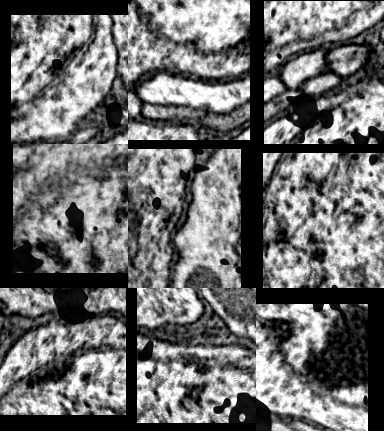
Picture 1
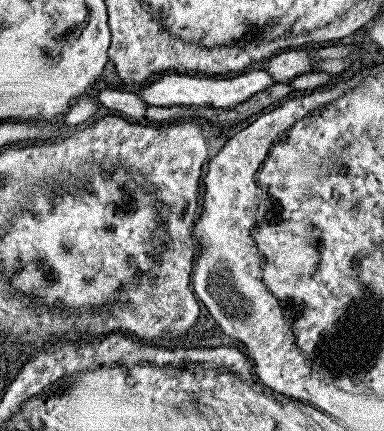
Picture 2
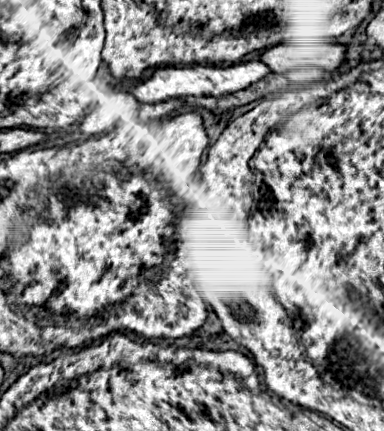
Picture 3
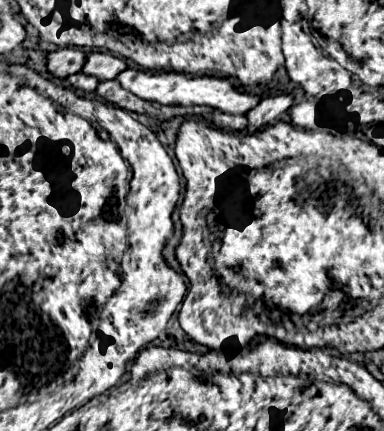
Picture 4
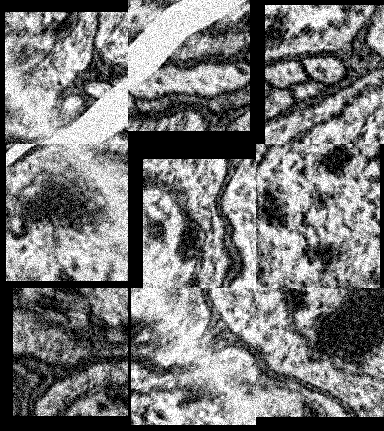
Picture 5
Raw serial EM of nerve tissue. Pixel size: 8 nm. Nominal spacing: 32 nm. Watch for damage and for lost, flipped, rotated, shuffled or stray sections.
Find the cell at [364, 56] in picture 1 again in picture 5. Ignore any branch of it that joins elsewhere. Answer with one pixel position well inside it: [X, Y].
[330, 69]

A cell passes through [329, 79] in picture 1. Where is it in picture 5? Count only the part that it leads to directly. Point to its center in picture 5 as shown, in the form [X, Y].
[305, 91]

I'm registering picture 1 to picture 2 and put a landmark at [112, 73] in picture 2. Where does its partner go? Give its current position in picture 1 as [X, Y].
[120, 89]

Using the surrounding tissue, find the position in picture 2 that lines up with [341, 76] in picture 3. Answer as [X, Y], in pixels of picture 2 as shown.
[343, 81]

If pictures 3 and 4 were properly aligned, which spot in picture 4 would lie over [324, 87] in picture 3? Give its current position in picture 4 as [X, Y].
[59, 93]

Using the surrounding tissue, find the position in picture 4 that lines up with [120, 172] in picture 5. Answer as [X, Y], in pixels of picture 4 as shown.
[274, 176]

